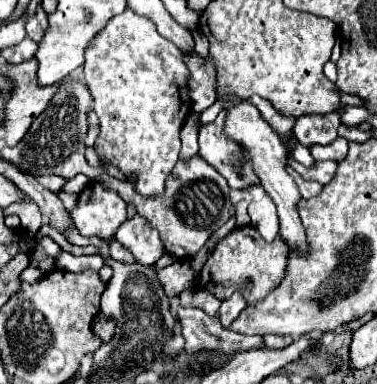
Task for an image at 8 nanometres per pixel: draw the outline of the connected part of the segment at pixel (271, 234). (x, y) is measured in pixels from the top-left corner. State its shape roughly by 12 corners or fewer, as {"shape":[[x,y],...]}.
{"shape":[[254,183],[250,219],[260,235],[272,243],[278,237],[276,205]]}

